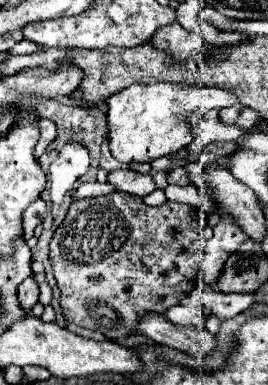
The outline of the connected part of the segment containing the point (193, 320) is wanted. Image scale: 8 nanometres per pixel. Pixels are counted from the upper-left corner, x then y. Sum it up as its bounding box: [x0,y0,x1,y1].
[164,304,206,330]

